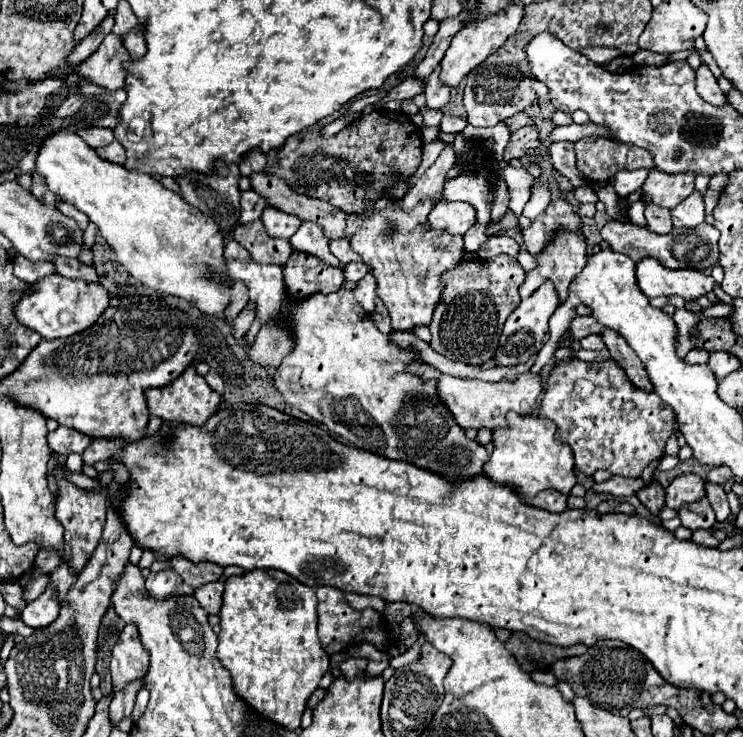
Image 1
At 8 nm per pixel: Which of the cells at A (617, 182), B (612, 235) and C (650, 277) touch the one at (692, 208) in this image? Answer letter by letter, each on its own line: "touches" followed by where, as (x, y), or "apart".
A: apart
B: touches (688, 226)
C: apart

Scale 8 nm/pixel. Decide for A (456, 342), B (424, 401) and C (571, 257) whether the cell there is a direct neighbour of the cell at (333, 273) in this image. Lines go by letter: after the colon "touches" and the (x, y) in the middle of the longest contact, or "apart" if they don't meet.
A: apart
B: touches (307, 295)
C: apart

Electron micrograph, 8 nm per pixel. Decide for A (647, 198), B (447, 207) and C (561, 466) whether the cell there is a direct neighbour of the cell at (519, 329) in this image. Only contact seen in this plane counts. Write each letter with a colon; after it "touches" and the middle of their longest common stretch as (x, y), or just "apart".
A: apart
B: apart
C: apart

